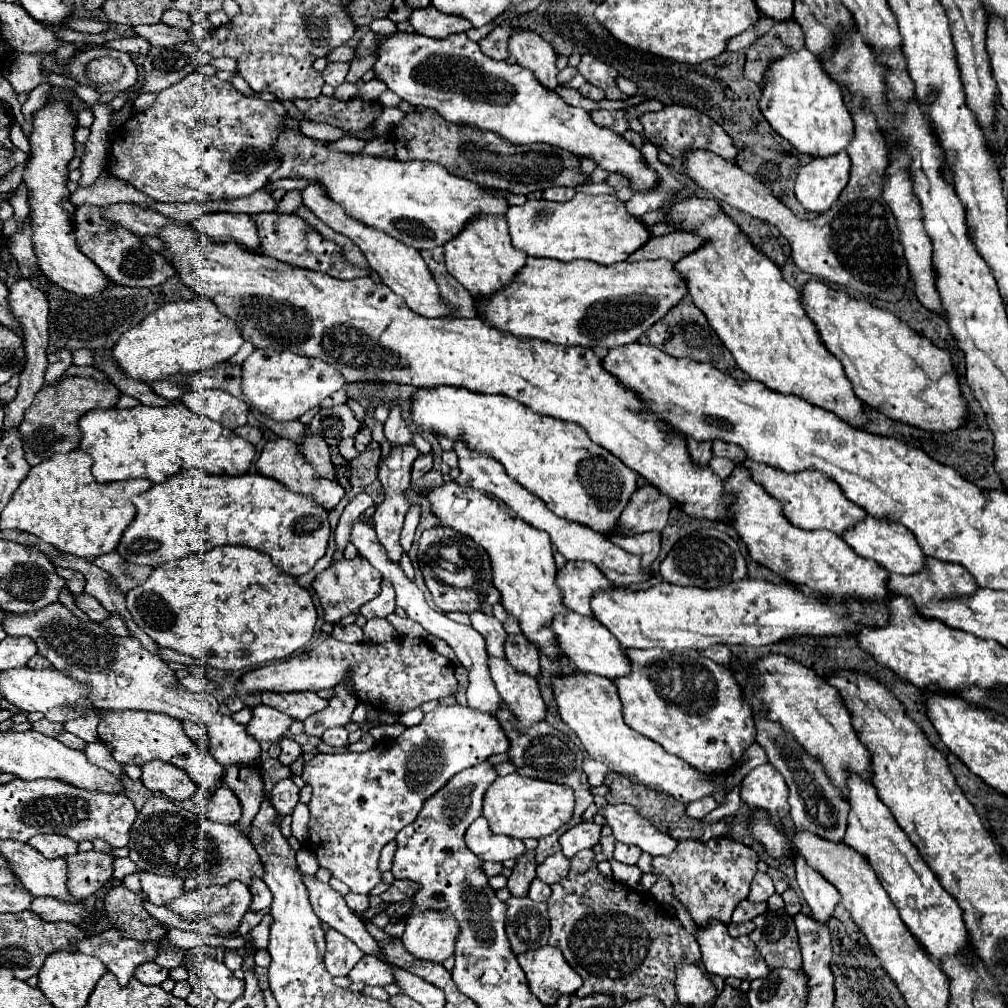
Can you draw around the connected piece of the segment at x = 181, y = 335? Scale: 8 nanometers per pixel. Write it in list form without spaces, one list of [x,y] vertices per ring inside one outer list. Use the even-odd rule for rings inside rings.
[[[199,296],[195,300],[187,300],[187,302],[183,300],[179,304],[175,302],[165,304],[153,314],[149,314],[141,324],[137,324],[133,330],[125,332],[119,338],[119,342],[113,348],[113,356],[127,376],[145,382],[145,380],[161,380],[177,372],[201,372],[211,369],[215,364],[225,362],[231,356],[235,356],[241,344],[243,344],[243,336],[241,336],[241,328],[237,326],[237,322],[221,314],[213,300]]]

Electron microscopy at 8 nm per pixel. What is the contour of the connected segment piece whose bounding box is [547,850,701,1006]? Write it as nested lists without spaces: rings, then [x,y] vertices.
[[[581,850],[571,858],[571,870],[565,880],[551,884],[551,896],[547,900],[547,906],[551,920],[549,944],[557,946],[569,966],[583,978],[583,986],[577,990],[577,996],[589,996],[589,978],[593,978],[593,992],[613,992],[617,1006],[651,994],[657,996],[665,1006],[673,1006],[677,1002],[673,984],[675,964],[697,964],[701,960],[697,940],[683,928],[679,918],[675,914],[669,914],[667,908],[657,906],[653,896],[631,890],[629,886],[617,882],[613,876],[603,876],[597,870],[593,850]]]

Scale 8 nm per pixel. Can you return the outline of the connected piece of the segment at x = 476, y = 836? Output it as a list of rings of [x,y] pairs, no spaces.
[[[477,818],[469,826],[465,834],[465,842],[477,858],[491,862],[505,862],[509,858],[517,858],[525,850],[525,844],[521,840],[491,834],[485,818]]]

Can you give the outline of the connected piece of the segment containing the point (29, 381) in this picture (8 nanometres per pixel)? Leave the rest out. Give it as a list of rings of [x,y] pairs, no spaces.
[[[21,278],[17,280],[11,288],[9,288],[9,304],[11,304],[11,310],[13,310],[13,316],[23,324],[23,332],[25,332],[25,352],[27,352],[27,366],[21,374],[21,386],[17,390],[17,396],[15,400],[9,402],[9,406],[5,408],[5,430],[7,426],[19,426],[19,422],[23,420],[23,414],[25,414],[25,408],[33,402],[35,394],[43,388],[45,384],[45,368],[47,368],[47,354],[45,354],[45,348],[47,348],[47,316],[49,316],[49,302],[47,302],[47,296],[43,290],[35,288],[29,280]]]

